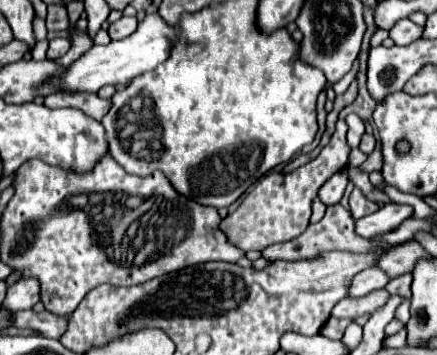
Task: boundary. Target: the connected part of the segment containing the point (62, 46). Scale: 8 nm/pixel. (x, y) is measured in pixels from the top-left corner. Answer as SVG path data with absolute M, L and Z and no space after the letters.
M51 39L51 41L49 41L49 49L47 49L47 57L49 57L49 59L61 57L61 55L65 55L69 49L71 49L71 43L69 43L67 39Z

